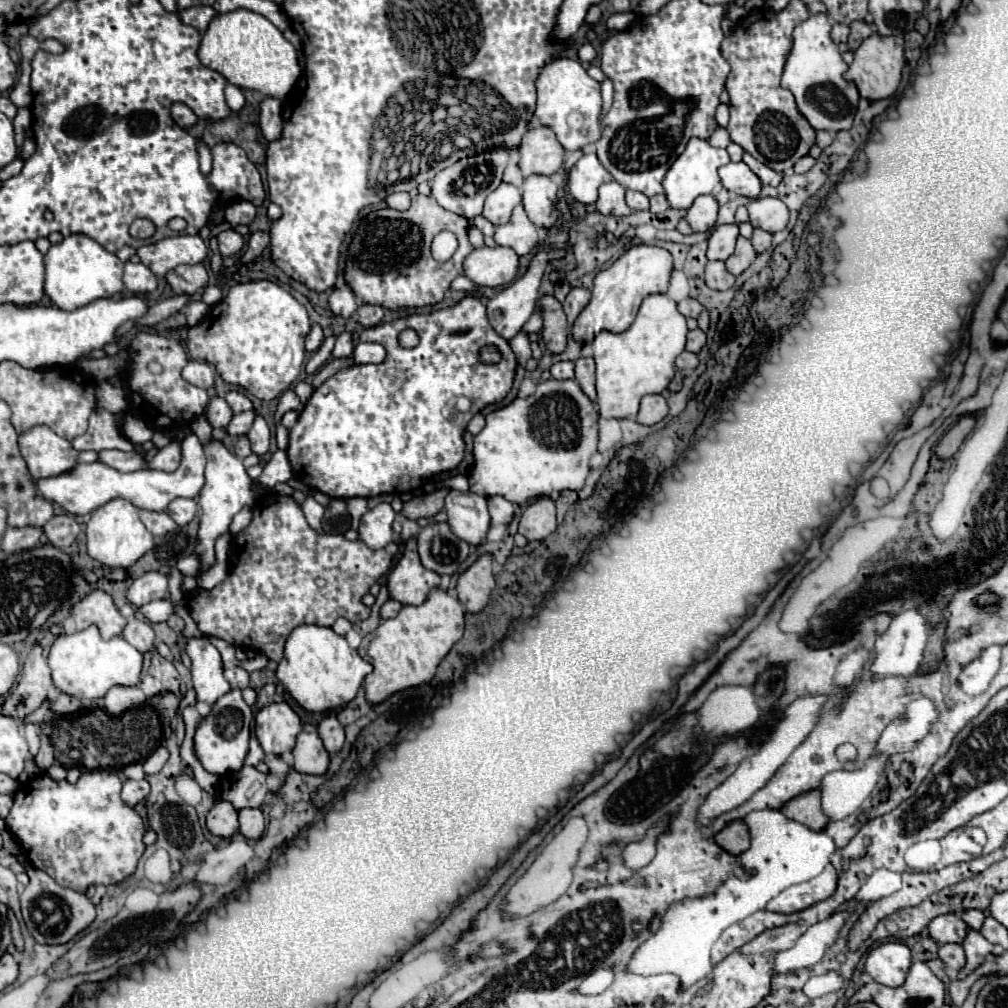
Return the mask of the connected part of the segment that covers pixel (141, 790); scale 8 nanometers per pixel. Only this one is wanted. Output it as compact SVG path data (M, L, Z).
M142 778L142 780L124 780L124 788L122 788L122 800L130 806L136 806L140 800L144 800L150 792L150 784Z

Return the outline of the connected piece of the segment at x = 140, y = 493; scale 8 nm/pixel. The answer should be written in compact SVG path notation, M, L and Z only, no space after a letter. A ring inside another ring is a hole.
M186 434L182 440L182 462L174 472L160 472L160 470L138 470L138 472L118 472L102 462L92 464L78 464L70 474L60 474L58 478L44 478L38 484L38 492L48 498L50 502L60 504L70 514L90 514L98 506L114 500L124 498L130 500L134 506L142 510L164 512L174 498L196 498L204 486L204 466L206 456L202 444L196 434Z

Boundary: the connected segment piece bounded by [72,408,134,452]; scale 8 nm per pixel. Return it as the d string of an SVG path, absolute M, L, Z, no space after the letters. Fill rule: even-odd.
M96 408L90 416L90 424L86 434L72 440L72 446L76 450L132 450L134 446L120 434L116 418L102 408Z

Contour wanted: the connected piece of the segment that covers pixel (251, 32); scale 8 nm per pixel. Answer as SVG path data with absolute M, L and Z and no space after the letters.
M244 8L218 14L218 18L210 22L200 42L198 58L204 66L220 72L230 84L244 90L258 90L272 98L284 98L302 72L298 62L300 50L294 48L270 20Z

